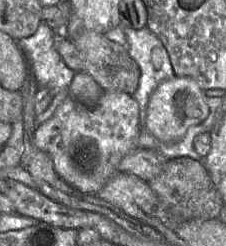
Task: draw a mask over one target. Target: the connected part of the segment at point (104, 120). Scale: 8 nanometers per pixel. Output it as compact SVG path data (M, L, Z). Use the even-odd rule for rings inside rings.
M105 91L93 107L87 107L69 95L53 116L35 128L35 147L47 152L56 174L69 186L87 194L97 194L118 173L120 160L138 149L139 107L125 92Z

